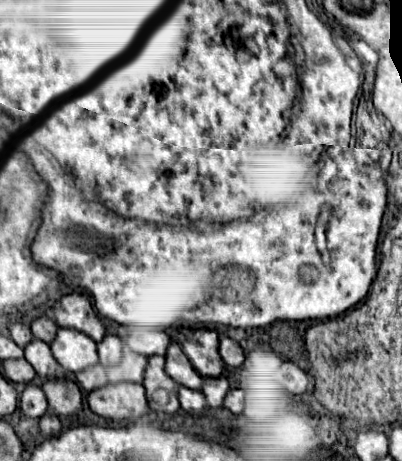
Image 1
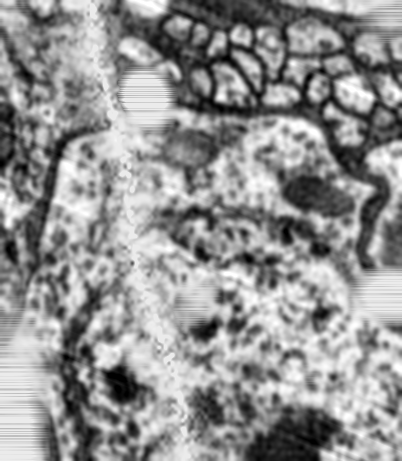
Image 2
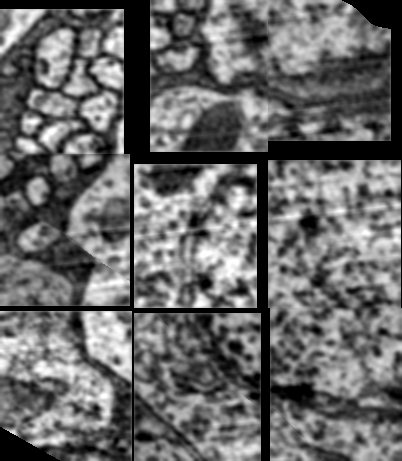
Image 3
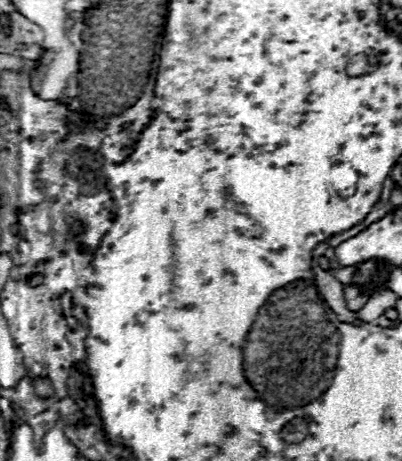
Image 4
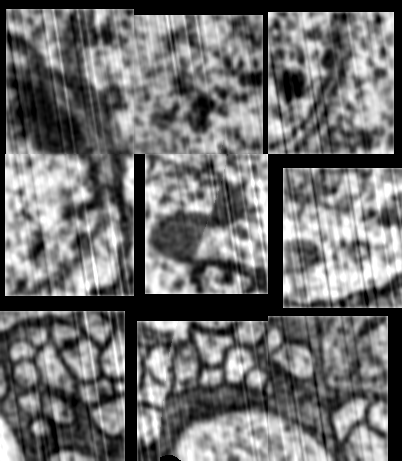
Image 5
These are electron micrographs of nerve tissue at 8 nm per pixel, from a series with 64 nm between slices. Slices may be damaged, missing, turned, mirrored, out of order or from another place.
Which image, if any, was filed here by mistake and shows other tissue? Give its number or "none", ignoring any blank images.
4

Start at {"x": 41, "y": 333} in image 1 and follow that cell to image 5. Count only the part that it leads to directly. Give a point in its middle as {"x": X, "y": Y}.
{"x": 62, "y": 334}

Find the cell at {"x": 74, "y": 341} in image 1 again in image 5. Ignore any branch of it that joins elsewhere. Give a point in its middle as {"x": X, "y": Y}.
{"x": 82, "y": 360}

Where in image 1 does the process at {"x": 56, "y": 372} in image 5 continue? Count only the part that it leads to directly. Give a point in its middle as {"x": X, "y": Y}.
{"x": 37, "y": 353}

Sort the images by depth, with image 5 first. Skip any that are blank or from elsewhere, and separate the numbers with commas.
5, 3, 2, 1

